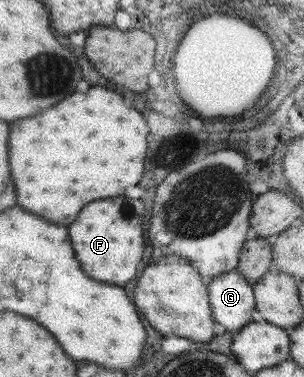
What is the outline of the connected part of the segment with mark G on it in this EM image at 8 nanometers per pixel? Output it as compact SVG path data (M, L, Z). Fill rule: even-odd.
M236 270L225 271L206 286L212 320L235 334L256 318L252 286Z

